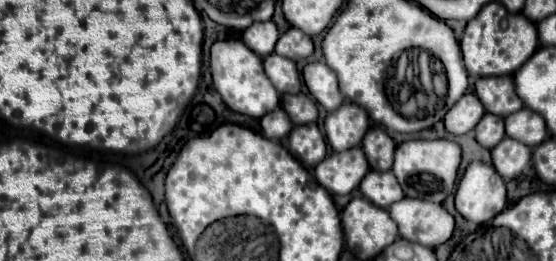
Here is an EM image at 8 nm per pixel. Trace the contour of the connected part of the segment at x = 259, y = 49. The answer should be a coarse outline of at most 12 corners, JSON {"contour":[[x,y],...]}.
{"contour":[[273,21],[245,29],[241,39],[257,55],[275,49],[279,31]]}

